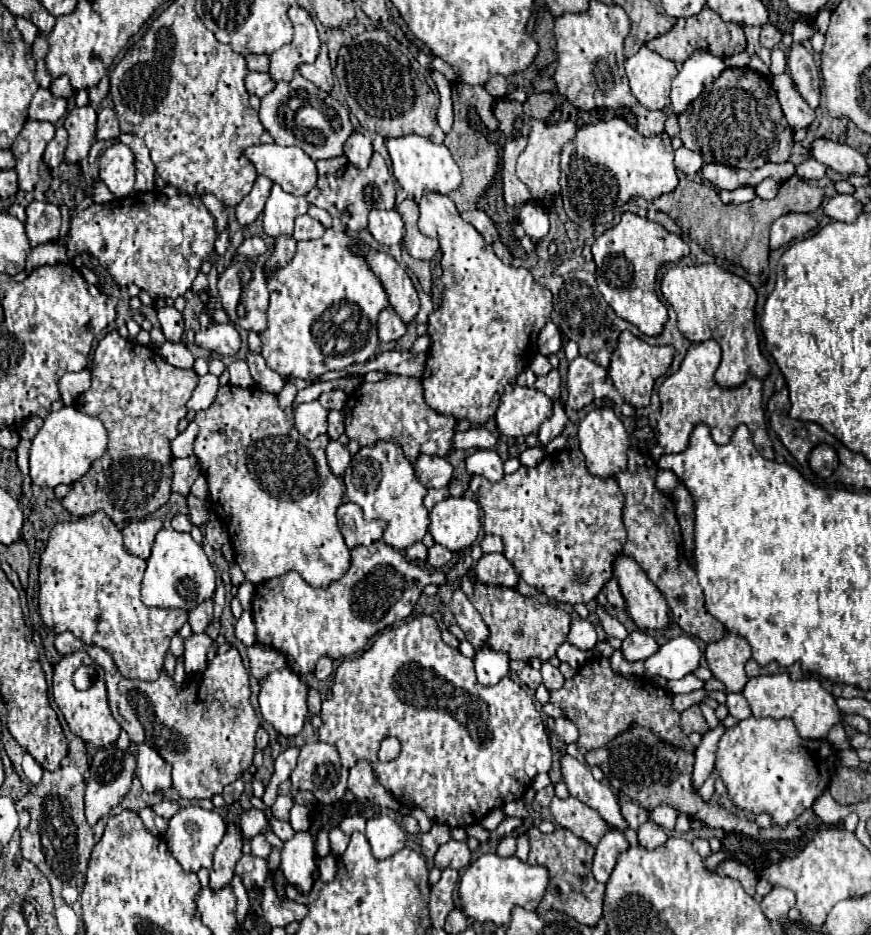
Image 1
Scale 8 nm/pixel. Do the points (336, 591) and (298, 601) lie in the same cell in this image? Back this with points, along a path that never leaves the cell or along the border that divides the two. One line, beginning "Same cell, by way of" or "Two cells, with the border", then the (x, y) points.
Same cell, by way of (334, 613)

